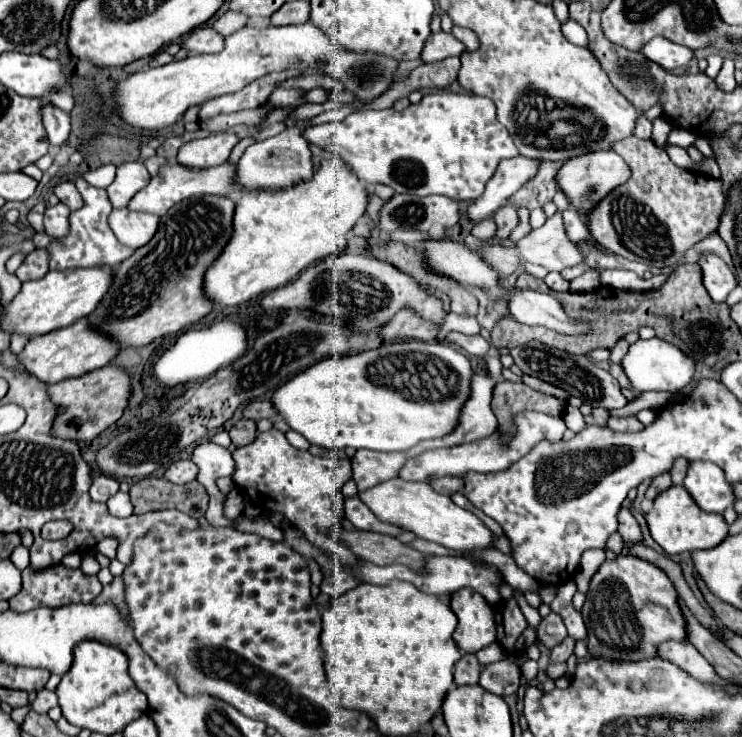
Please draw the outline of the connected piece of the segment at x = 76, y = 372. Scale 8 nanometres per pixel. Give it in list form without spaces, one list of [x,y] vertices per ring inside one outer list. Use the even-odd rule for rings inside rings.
[[[80,319],[74,325],[64,327],[60,331],[32,337],[26,343],[26,347],[22,349],[22,353],[18,353],[18,363],[30,375],[34,375],[38,381],[52,385],[52,383],[68,379],[68,377],[80,377],[88,371],[94,371],[94,369],[100,369],[102,365],[108,365],[116,357],[118,349],[120,349],[118,343],[114,343],[108,337],[104,337],[102,333],[90,329],[86,319]]]

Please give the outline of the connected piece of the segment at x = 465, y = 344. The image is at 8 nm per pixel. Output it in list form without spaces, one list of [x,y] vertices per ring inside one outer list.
[[[450,331],[446,335],[446,341],[454,343],[454,345],[462,347],[464,351],[468,351],[470,355],[478,355],[478,357],[484,357],[488,353],[488,347],[490,347],[482,335],[464,335],[458,331]]]

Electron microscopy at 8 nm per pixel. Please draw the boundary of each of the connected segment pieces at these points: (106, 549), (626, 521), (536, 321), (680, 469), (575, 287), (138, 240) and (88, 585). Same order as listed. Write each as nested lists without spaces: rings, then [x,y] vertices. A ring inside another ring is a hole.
[[[106,537],[106,539],[102,539],[98,545],[96,545],[96,551],[98,553],[102,553],[102,555],[106,555],[106,557],[110,557],[110,559],[114,559],[116,557],[116,539],[110,539],[110,537]]]
[[[620,509],[618,513],[618,533],[622,535],[624,541],[632,541],[632,543],[640,543],[642,541],[642,533],[640,527],[636,523],[636,519],[632,517],[630,509]]]
[[[514,289],[514,293],[508,299],[508,307],[510,307],[510,313],[520,323],[526,323],[526,325],[544,325],[548,329],[562,331],[568,335],[588,331],[586,323],[574,323],[564,313],[560,303],[548,293]]]
[[[674,461],[674,467],[670,469],[670,475],[672,475],[672,483],[674,485],[682,485],[682,481],[684,481],[684,477],[686,477],[686,467],[688,467],[688,463],[686,461]]]
[[[586,271],[570,281],[570,291],[592,291],[596,287],[598,287],[598,275],[592,271]]]
[[[114,209],[108,217],[108,223],[122,245],[130,249],[138,249],[154,237],[160,217],[130,209]]]
[[[56,565],[44,571],[32,571],[24,569],[22,571],[22,591],[14,595],[8,603],[12,611],[16,613],[26,613],[38,607],[48,607],[48,609],[58,609],[64,605],[74,605],[74,603],[91,603],[100,595],[102,585],[96,575],[84,575],[80,569],[66,569],[64,565]]]

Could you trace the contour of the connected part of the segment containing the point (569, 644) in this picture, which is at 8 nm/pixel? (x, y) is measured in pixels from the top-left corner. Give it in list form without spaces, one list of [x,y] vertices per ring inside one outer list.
[[[566,637],[560,645],[556,645],[554,649],[552,649],[552,653],[550,653],[550,663],[552,665],[560,665],[560,663],[566,663],[568,661],[568,657],[574,653],[574,639],[570,639],[570,637]]]

